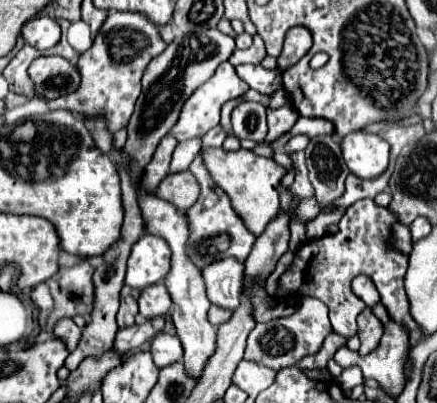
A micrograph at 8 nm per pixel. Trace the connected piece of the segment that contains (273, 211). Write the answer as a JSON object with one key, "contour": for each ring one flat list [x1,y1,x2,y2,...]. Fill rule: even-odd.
{"contour":[[206,149,204,163,210,171,214,183,230,195,234,209,240,213,246,227,260,235,266,225,276,219,280,211,280,185,286,169,268,157,258,157,252,151,238,149,238,151,224,151,224,149]]}

